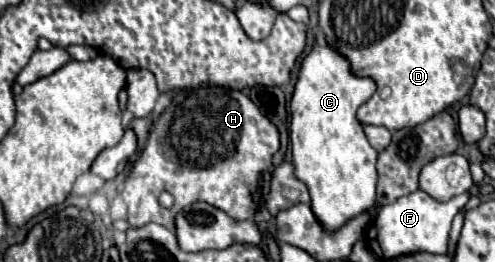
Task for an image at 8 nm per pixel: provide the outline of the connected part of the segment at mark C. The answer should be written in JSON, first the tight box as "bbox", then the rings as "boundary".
{"bbox":[291,44,377,232],"boundary":[[[317,44],[305,58],[299,70],[299,78],[291,98],[291,154],[295,176],[309,188],[311,208],[317,222],[325,232],[335,232],[345,226],[351,218],[367,212],[375,206],[375,186],[377,186],[377,152],[367,142],[363,126],[357,122],[355,114],[361,104],[365,104],[375,94],[375,82],[371,78],[357,78],[349,70],[349,62],[327,44]]]}

